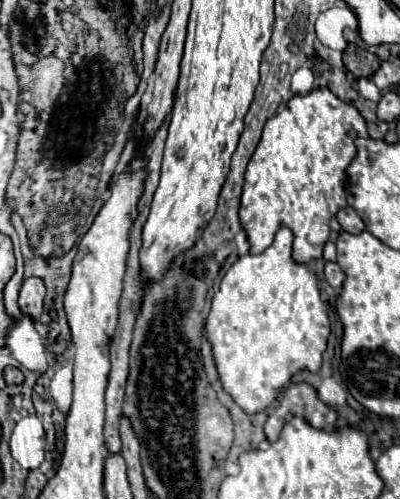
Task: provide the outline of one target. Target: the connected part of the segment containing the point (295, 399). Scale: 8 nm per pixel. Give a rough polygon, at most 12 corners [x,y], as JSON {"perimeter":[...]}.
{"perimeter":[[293,383],[271,417],[279,425],[289,413],[317,429],[333,429],[335,409],[307,383]]}

